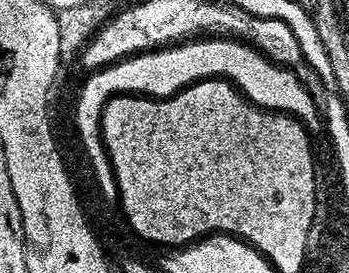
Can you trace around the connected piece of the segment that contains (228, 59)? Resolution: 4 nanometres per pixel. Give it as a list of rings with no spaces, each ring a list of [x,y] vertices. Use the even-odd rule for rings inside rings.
[[[236,43],[230,45],[193,45],[193,49],[159,49],[145,51],[128,59],[102,68],[89,75],[81,94],[77,97],[77,137],[85,148],[85,157],[93,168],[92,180],[105,181],[109,185],[109,176],[113,167],[108,152],[103,151],[101,136],[101,114],[105,102],[114,95],[152,95],[154,98],[170,96],[194,81],[206,79],[228,79],[248,100],[266,111],[280,111],[292,115],[306,130],[321,129],[323,117],[317,113],[317,105],[313,102],[312,92],[308,88],[297,89],[297,81],[293,77],[285,77],[285,73],[277,73],[277,69],[269,69],[265,61],[257,61],[253,53],[245,53],[245,49],[237,49]]]

